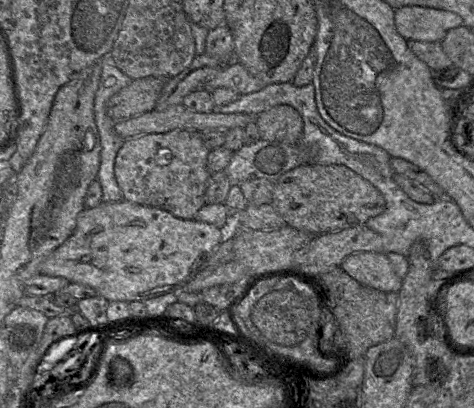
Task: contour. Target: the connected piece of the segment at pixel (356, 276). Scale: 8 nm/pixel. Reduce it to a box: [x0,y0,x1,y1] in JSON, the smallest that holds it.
[340,252,402,292]

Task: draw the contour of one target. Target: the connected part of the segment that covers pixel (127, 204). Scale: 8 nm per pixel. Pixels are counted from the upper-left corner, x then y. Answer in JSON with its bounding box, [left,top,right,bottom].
[39,199,227,302]

